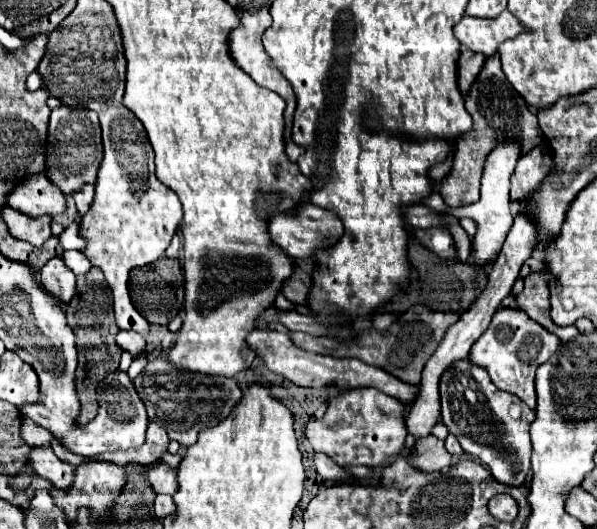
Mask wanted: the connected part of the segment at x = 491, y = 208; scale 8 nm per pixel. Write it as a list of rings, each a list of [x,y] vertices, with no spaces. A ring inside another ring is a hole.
[[[505,141],[505,145],[499,145],[493,149],[483,165],[483,177],[481,177],[481,199],[473,205],[465,207],[450,208],[443,201],[438,192],[433,192],[428,198],[422,200],[422,204],[437,212],[451,213],[454,217],[471,217],[477,223],[477,233],[471,239],[471,263],[485,269],[497,259],[497,253],[503,247],[503,241],[513,225],[513,215],[511,215],[511,201],[509,201],[509,181],[511,173],[515,169],[515,163],[521,155],[521,143],[519,141]]]

